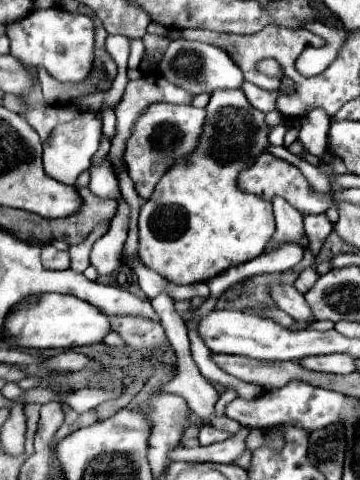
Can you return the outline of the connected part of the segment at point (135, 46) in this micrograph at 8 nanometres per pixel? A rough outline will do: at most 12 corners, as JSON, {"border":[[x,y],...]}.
{"border":[[130,39],[128,69],[137,69],[145,46],[142,39]]}

